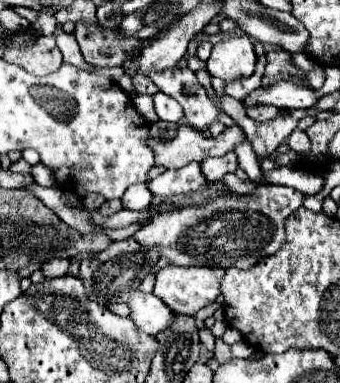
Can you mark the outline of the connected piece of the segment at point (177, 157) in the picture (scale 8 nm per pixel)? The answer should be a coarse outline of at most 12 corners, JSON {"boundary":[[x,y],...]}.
{"boundary":[[186,124],[150,126],[156,166],[224,156],[246,140],[238,124],[218,138]]}

